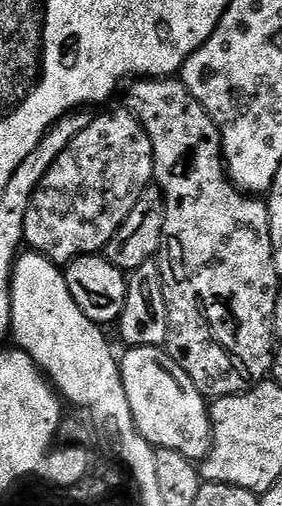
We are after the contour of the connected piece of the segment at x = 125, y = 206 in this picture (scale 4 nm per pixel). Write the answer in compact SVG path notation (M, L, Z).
M119 108L115 114L106 114L103 118L95 117L90 126L84 128L84 132L80 132L80 136L76 136L76 140L72 140L72 144L68 144L68 148L64 148L64 152L60 152L60 160L56 160L56 164L52 164L52 168L48 168L48 176L44 176L40 188L36 188L36 196L32 196L32 204L28 204L28 216L24 216L25 245L35 254L43 254L47 260L56 263L59 268L76 261L77 258L83 258L86 254L101 255L112 240L112 236L116 236L116 232L124 224L124 220L128 220L128 216L132 216L132 208L136 208L136 200L140 200L140 196L153 182L152 140L148 140L148 132L142 127L137 116L125 108Z

